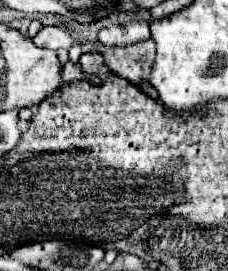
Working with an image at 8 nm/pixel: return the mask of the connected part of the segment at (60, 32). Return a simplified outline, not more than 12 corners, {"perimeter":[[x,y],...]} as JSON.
{"perimeter":[[43,26],[33,42],[71,50],[79,40],[61,26]]}

